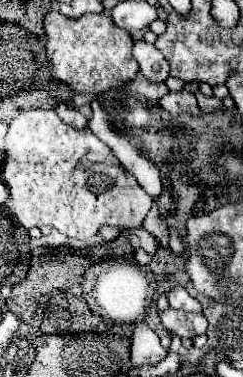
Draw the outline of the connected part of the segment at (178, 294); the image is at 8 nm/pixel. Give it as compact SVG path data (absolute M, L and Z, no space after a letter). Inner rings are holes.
M173 287L169 293L167 293L167 299L169 299L169 305L173 309L181 309L181 311L201 311L201 305L197 299L193 299L185 287Z

